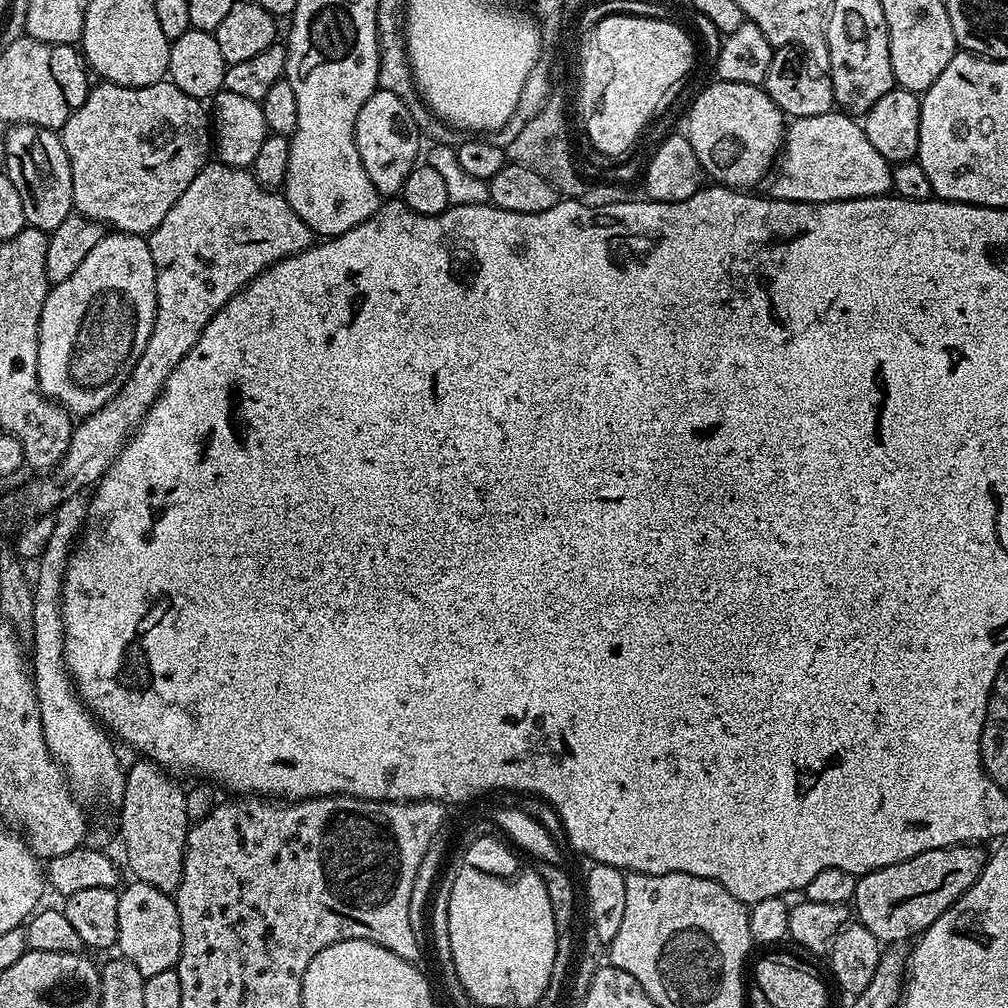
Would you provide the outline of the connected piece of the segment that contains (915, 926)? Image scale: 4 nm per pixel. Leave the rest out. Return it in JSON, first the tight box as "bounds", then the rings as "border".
{"bounds":[852,842,986,946],"border":[[[972,842],[951,844],[948,848],[926,850],[894,866],[864,873],[857,879],[852,899],[855,919],[884,946],[896,946],[904,942],[900,940],[919,937],[943,912],[950,910],[970,886],[974,886],[986,859],[986,852],[980,848],[983,847]]]}

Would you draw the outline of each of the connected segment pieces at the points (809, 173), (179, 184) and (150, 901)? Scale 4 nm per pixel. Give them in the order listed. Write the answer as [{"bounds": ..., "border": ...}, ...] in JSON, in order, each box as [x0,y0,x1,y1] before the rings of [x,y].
[{"bounds":[770,110,892,204],"border":[[[833,110],[826,114],[797,116],[784,133],[770,196],[773,200],[795,200],[797,204],[882,196],[892,192],[892,170],[889,160],[870,146],[861,121],[849,113]]]},{"bounds":[62,78,214,237],"border":[[[167,78],[141,88],[118,86],[107,82],[100,82],[97,85],[97,88],[80,105],[77,103],[73,107],[72,113],[68,115],[68,121],[65,122],[62,129],[66,154],[69,155],[70,172],[73,174],[73,209],[79,215],[96,220],[109,229],[147,237],[149,232],[156,229],[158,222],[162,222],[162,218],[166,218],[170,206],[174,206],[174,202],[178,202],[178,198],[182,198],[182,190],[186,190],[186,186],[190,186],[190,182],[194,182],[194,178],[202,171],[204,165],[209,163],[210,153],[214,148],[214,132],[210,127],[210,116],[201,101],[186,94],[186,90],[178,90],[178,86]]]},{"bounds":[115,880,182,976],"border":[[[141,880],[131,883],[125,883],[118,892],[118,938],[115,947],[120,948],[119,955],[133,963],[143,976],[162,974],[162,970],[176,967],[182,950],[182,926],[175,899]]]}]

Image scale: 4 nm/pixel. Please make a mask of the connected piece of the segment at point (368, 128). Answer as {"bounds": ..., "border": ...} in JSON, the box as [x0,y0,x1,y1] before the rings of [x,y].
{"bounds":[354,87,422,198],"border":[[[377,87],[374,95],[366,98],[366,106],[358,110],[354,138],[358,146],[358,158],[362,158],[362,166],[366,166],[366,174],[370,174],[370,182],[374,182],[381,197],[392,198],[403,193],[406,178],[410,178],[410,170],[421,159],[422,137],[402,98],[398,98],[398,94],[390,94],[390,90]]]}

